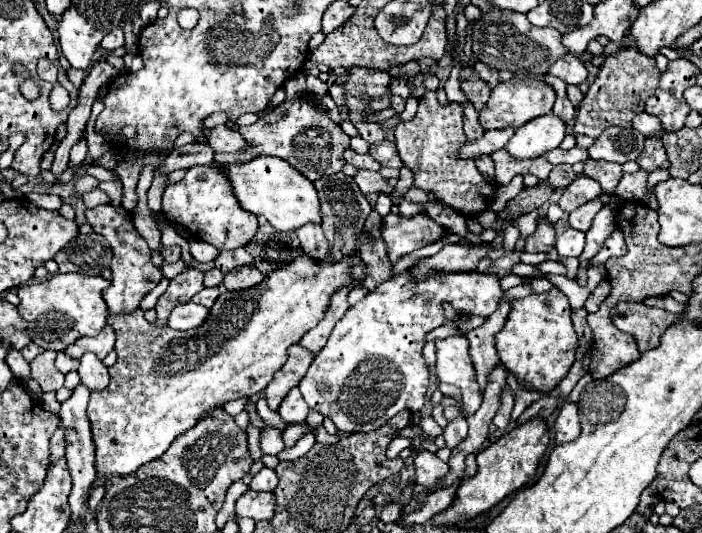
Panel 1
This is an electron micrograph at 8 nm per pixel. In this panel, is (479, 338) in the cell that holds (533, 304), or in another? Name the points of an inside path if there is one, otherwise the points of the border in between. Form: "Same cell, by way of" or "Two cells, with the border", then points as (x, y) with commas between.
Two cells, with the border (502, 365), (495, 346), (495, 336), (507, 321), (511, 311), (511, 302)

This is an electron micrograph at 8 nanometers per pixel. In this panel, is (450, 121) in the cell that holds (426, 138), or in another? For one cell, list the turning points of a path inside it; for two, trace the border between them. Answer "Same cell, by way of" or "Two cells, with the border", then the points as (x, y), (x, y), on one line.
Same cell, by way of (437, 128)

